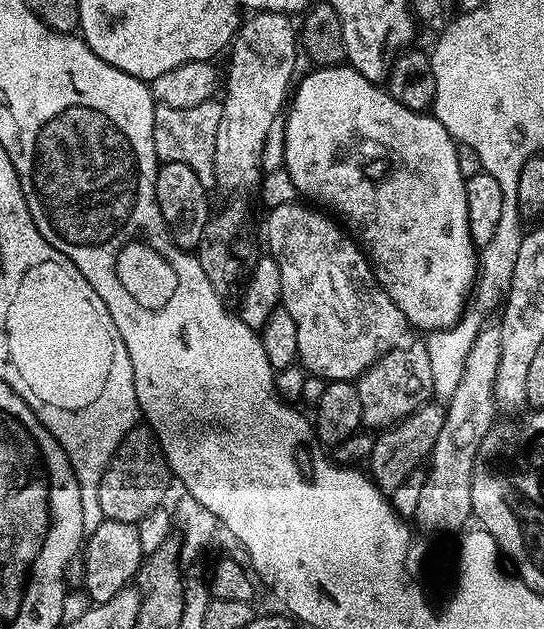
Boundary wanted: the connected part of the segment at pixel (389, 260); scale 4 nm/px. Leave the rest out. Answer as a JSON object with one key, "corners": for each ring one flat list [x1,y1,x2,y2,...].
{"corners":[[349,65,309,70,306,75,298,80,297,86,290,96,285,116,283,167,286,168,298,194,304,200,334,213,350,228,354,238,361,244,377,281,389,293,389,297,395,302,397,309,401,309,401,313,406,317,412,328,420,327,423,333,430,333,452,327,463,316,464,311,469,306,469,296,476,286,479,274,479,255,469,233,469,205,465,205,467,180,463,178,461,169,457,165,457,144,454,137,445,129,445,125,441,125,441,121,437,121,434,114,405,109,405,105,401,105,401,101,393,101,391,94,380,84,361,77,361,73,357,73,357,69,353,69]]}

